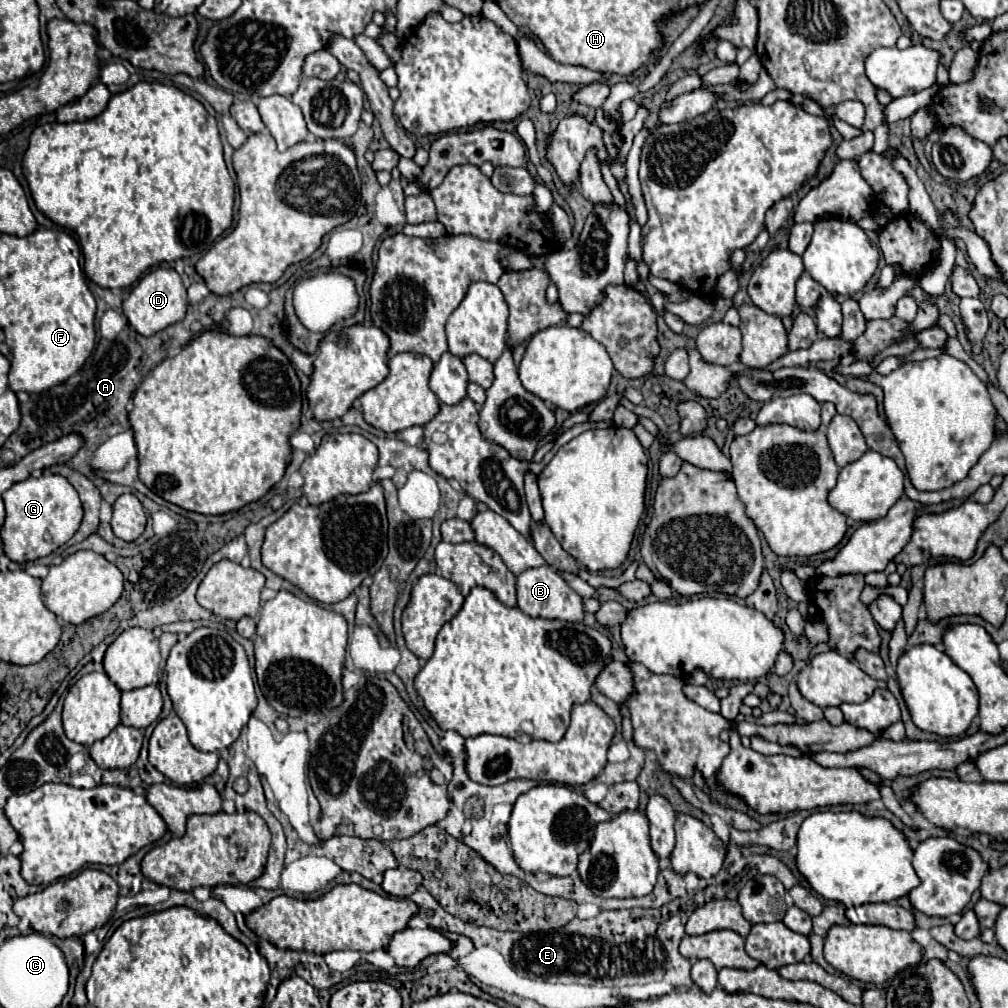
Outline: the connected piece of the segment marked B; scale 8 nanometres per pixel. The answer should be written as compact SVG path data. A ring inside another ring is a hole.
M538 566L538 568L524 570L516 580L516 596L518 596L518 608L528 616L566 620L566 622L582 622L584 618L582 598L550 566Z

